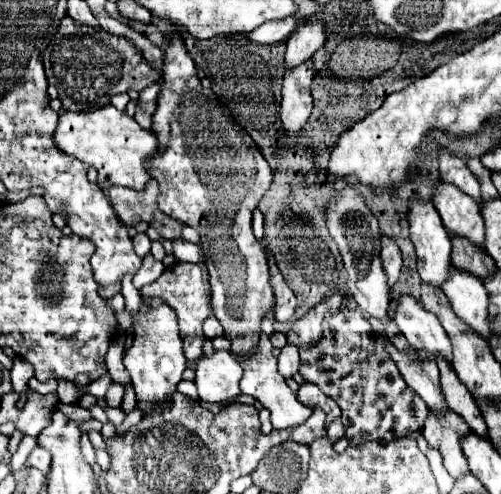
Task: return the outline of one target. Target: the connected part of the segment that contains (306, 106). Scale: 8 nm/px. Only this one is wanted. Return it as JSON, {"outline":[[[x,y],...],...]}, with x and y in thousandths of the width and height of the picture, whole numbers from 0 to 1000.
{"outline":[[[623,117],[603,126],[603,134],[591,134],[587,142],[579,142],[579,150],[567,150],[559,247],[563,247],[563,263],[571,271],[591,271],[595,263],[607,259],[607,251],[619,239],[619,227],[623,227],[623,194],[619,194],[623,158],[627,158]]]}

